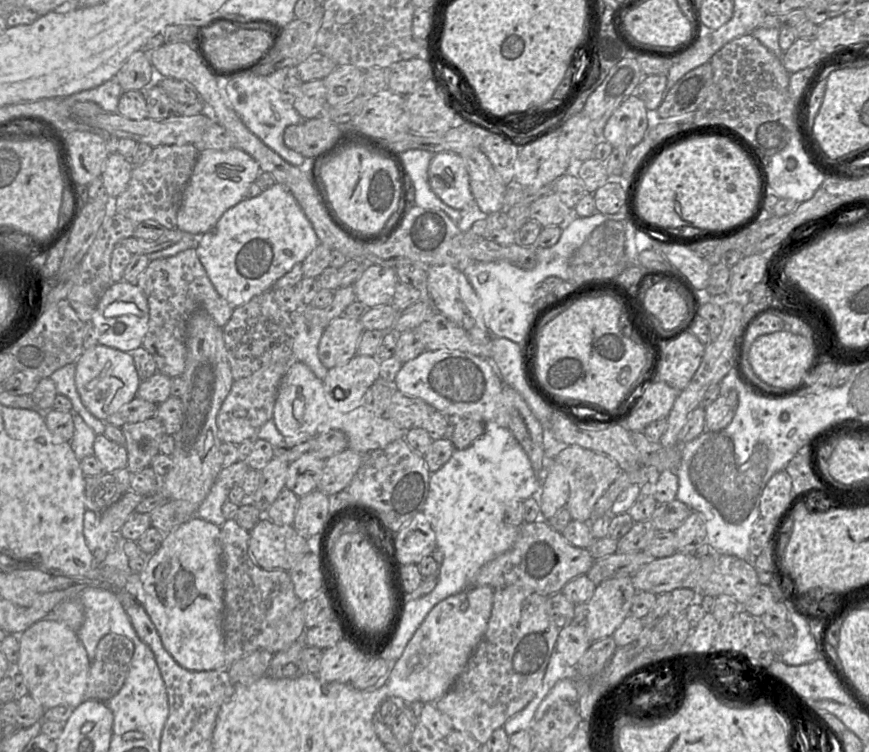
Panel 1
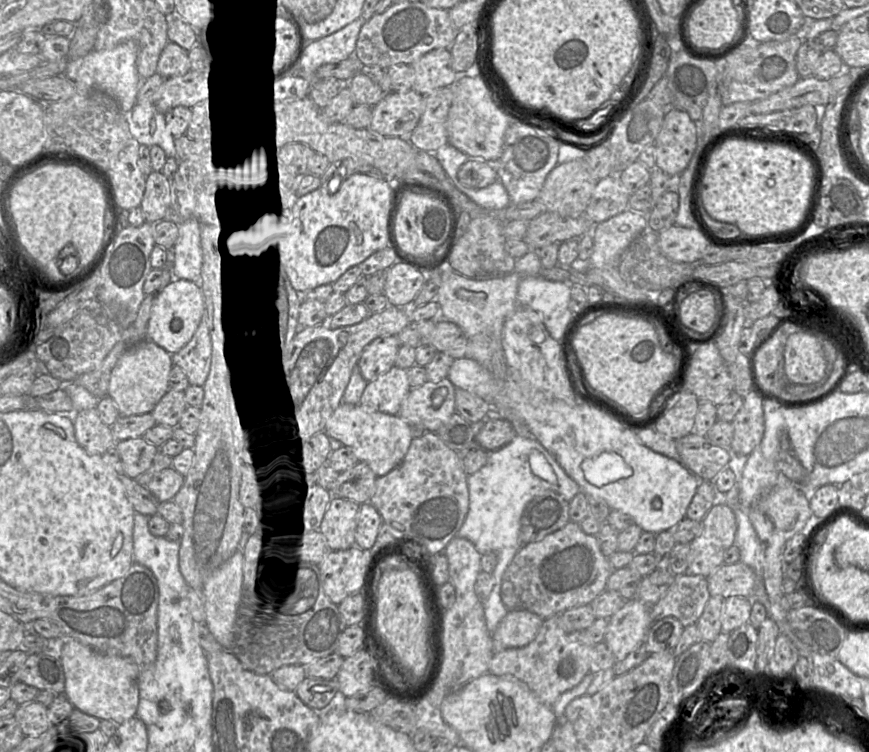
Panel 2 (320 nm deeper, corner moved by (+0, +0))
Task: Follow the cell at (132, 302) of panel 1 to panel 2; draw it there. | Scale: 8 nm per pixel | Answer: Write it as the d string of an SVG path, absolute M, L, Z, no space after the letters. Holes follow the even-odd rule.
M181 278L173 279L153 297L147 336L174 355L192 339L203 317L204 309L204 296L198 283Z

